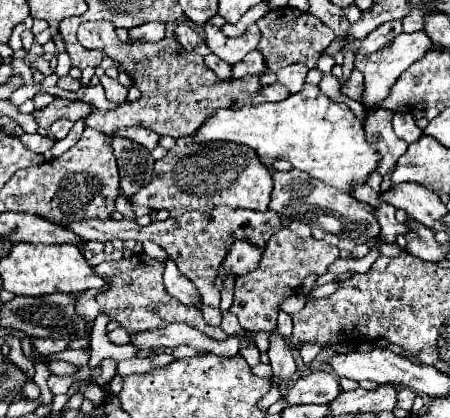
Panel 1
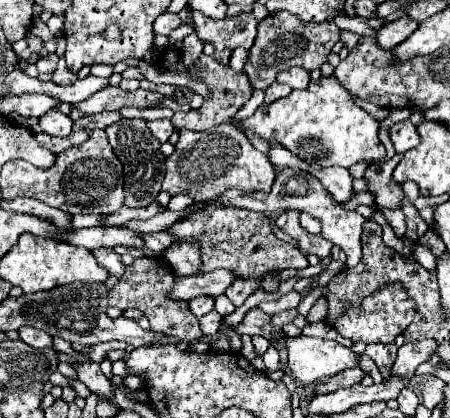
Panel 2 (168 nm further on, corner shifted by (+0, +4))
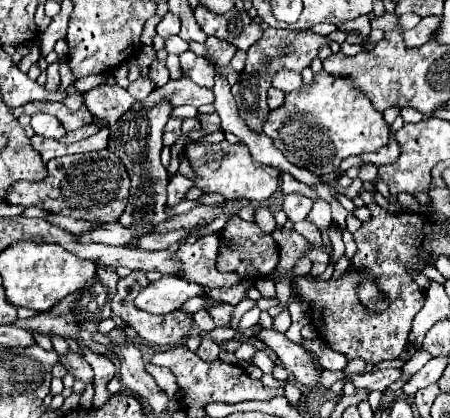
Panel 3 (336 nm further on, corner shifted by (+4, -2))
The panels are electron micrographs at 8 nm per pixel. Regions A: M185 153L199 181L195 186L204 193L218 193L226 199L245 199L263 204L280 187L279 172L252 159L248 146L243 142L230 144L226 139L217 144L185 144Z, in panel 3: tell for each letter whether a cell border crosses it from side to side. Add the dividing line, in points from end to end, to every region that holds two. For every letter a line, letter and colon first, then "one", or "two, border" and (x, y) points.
A: one

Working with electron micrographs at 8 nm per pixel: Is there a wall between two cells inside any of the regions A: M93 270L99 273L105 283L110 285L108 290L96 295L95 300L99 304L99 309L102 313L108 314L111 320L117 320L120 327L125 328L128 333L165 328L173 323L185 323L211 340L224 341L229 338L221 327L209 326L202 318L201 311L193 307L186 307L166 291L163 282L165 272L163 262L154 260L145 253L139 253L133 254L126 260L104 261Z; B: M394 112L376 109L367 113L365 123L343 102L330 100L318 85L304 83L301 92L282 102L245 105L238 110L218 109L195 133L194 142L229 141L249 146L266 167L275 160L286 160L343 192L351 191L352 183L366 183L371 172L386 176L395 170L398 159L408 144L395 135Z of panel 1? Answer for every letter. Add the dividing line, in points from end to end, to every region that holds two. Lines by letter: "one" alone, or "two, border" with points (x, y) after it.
A: one
B: two, border (363, 124), (365, 139), (380, 157), (377, 169)

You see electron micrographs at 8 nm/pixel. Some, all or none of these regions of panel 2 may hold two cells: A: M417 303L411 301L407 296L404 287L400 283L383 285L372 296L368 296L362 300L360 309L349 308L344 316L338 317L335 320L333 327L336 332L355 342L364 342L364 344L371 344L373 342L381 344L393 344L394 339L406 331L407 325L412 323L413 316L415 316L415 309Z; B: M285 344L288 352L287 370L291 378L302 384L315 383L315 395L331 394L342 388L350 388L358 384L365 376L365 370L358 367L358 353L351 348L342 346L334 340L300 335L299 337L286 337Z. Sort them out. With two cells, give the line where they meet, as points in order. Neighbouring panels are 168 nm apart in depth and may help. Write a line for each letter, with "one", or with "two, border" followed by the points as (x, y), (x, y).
A: one
B: two, border (357, 367), (338, 371), (334, 375), (315, 383)

